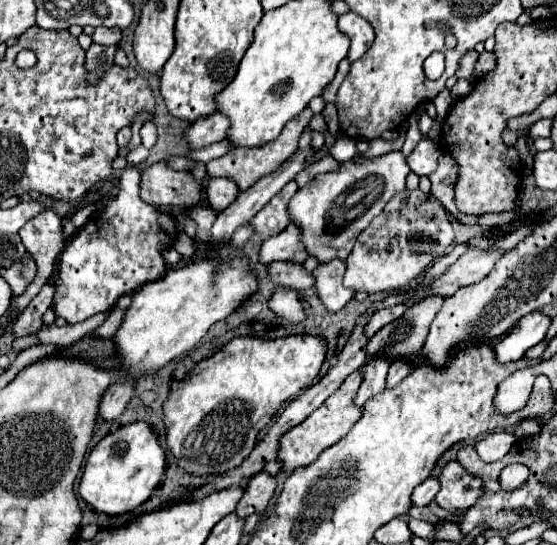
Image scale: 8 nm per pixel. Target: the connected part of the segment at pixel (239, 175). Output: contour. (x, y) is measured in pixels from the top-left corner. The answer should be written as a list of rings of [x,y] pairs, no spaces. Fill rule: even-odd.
[[[304,109],[298,117],[294,117],[294,121],[286,123],[286,129],[282,129],[278,141],[272,141],[270,145],[264,145],[262,149],[230,149],[224,157],[220,159],[214,159],[206,165],[206,173],[210,179],[216,179],[216,177],[226,177],[226,179],[232,179],[240,191],[246,191],[250,189],[256,181],[260,181],[262,177],[274,173],[282,161],[290,159],[298,147],[298,139],[300,135],[304,133],[304,129],[308,127],[308,121],[312,117],[312,111],[310,109]]]

